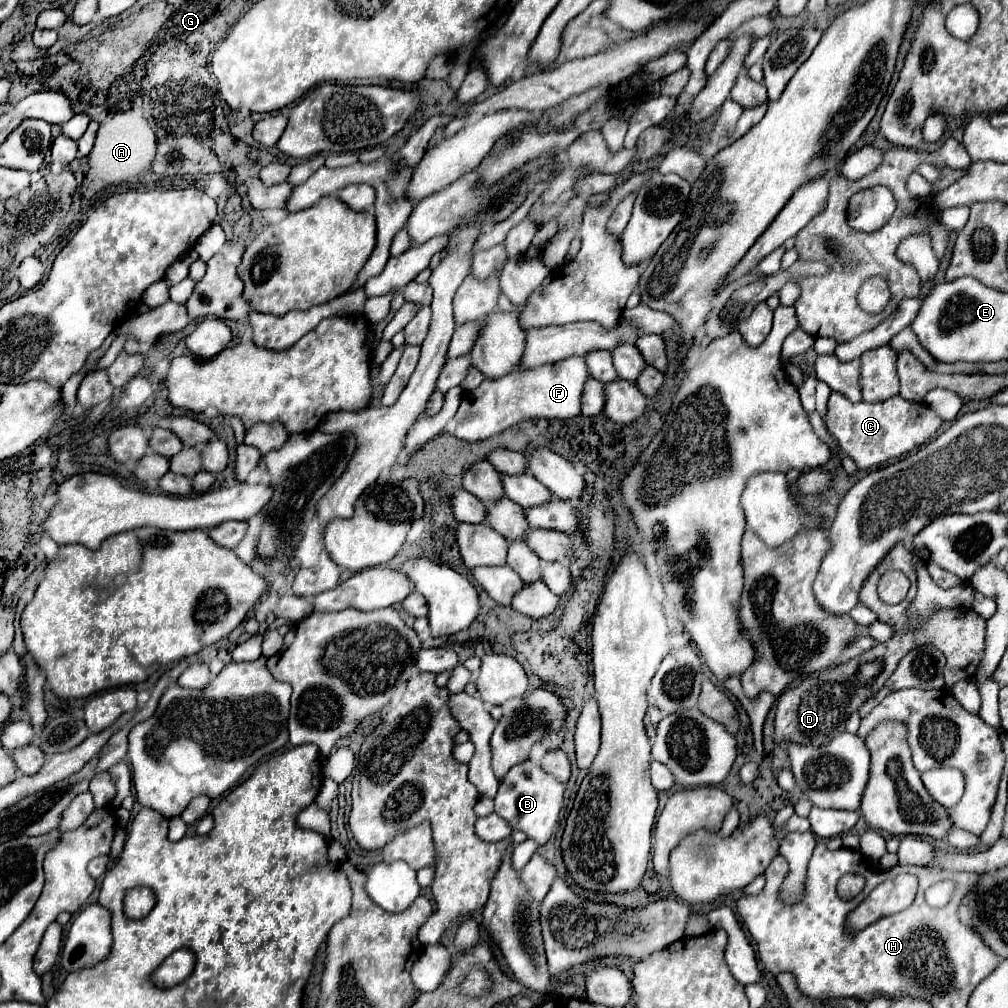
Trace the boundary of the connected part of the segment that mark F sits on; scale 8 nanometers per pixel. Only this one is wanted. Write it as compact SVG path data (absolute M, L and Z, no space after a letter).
M574 356L560 360L558 364L546 364L546 368L512 372L496 380L486 378L474 392L464 394L460 408L454 416L454 436L466 442L476 442L486 440L528 418L574 418L580 414L580 394L588 376L590 374L586 370L584 358Z

